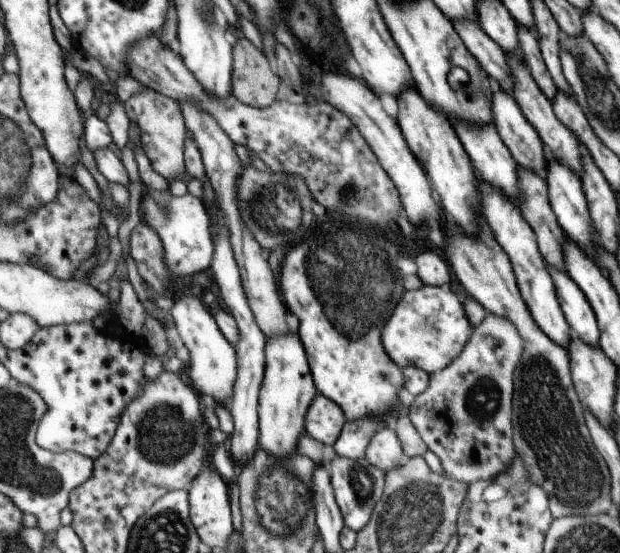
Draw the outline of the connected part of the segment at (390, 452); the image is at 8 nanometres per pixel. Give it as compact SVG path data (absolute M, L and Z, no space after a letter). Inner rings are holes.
M392 426L382 427L370 438L364 457L370 465L386 472L404 460L400 442Z

